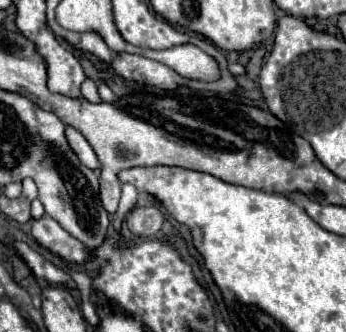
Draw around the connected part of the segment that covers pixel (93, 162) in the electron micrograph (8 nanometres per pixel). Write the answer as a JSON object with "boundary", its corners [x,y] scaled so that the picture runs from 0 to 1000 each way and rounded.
{"boundary":[[[194,383],[194,389],[188,389],[188,407],[194,407],[194,425],[199,425],[205,449],[223,461],[228,485],[234,485],[246,503],[257,503],[257,509],[280,509],[286,488],[263,437],[251,431],[251,419],[246,419],[223,389],[211,389],[211,383]]]}

